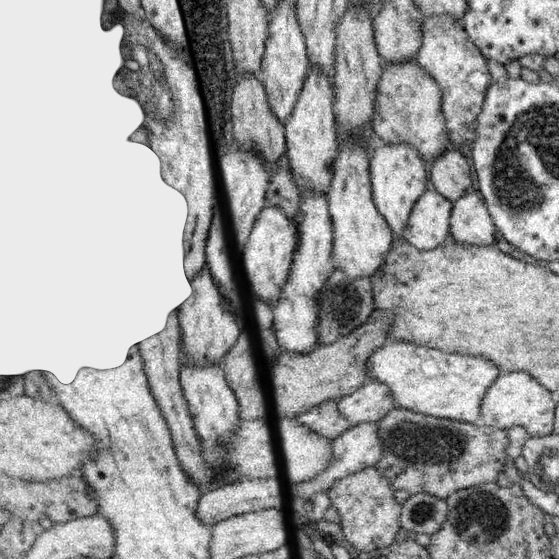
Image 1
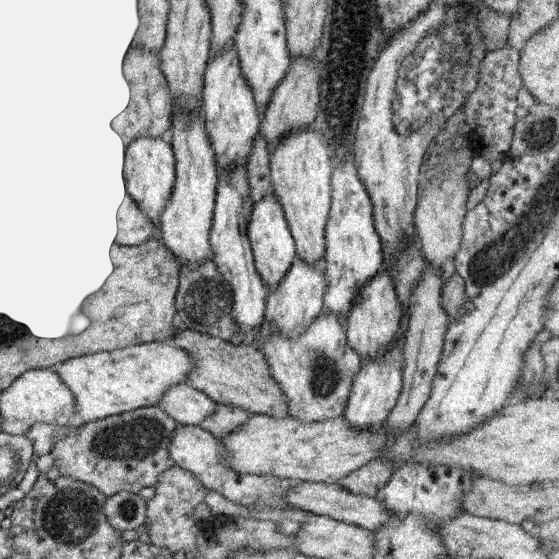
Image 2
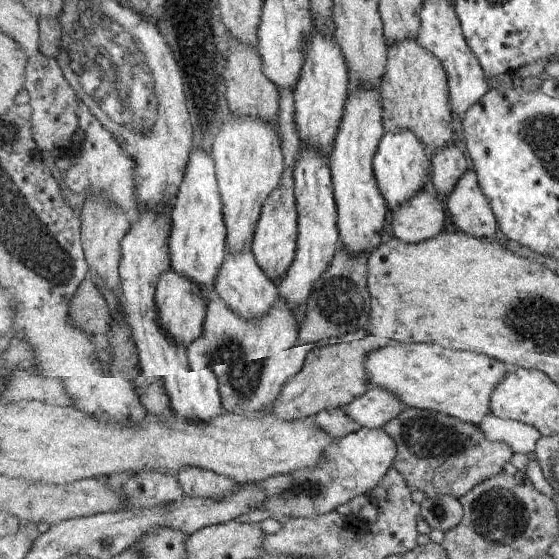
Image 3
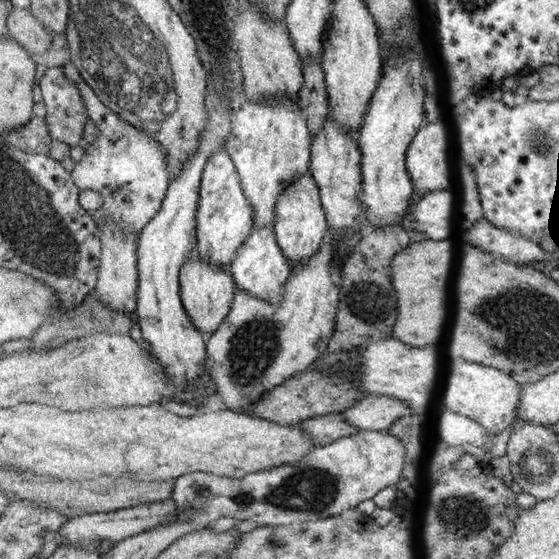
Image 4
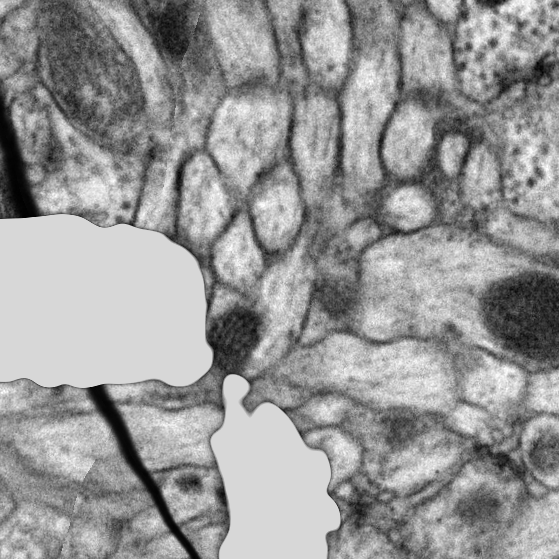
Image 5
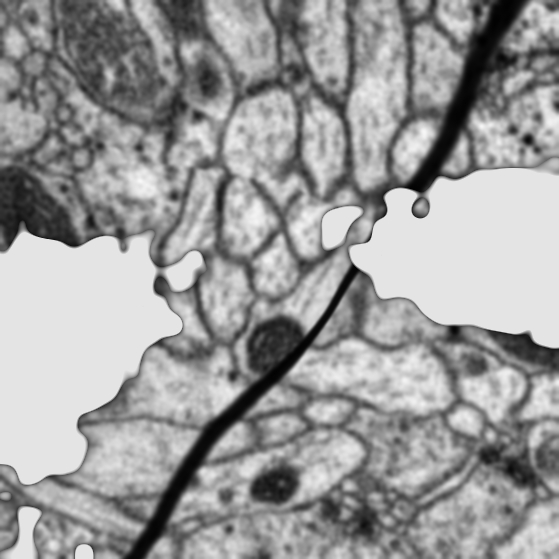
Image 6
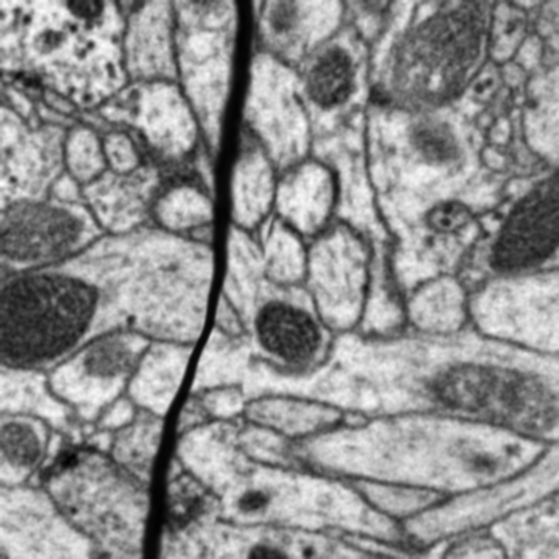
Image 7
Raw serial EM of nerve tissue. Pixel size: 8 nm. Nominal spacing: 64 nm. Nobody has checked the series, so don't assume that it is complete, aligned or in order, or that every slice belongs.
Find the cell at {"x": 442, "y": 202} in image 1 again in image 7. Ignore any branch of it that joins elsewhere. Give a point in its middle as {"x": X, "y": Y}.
{"x": 181, "y": 208}

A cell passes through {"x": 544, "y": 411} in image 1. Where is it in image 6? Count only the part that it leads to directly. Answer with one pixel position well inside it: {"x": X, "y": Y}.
{"x": 482, "y": 379}

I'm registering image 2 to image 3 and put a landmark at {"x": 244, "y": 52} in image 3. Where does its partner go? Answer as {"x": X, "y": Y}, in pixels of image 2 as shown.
{"x": 303, "y": 52}

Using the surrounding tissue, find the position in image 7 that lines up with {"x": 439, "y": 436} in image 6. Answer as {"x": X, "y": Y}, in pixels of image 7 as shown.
{"x": 138, "y": 434}

